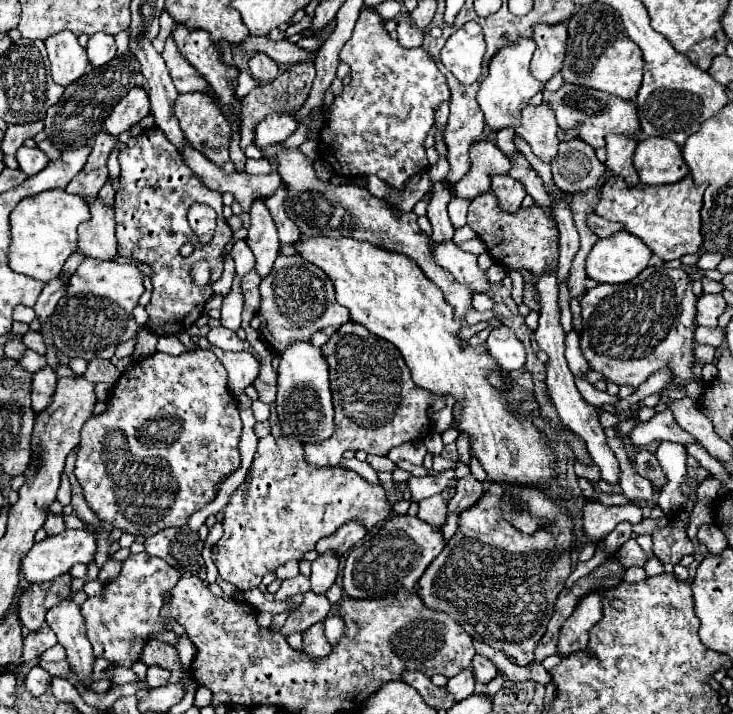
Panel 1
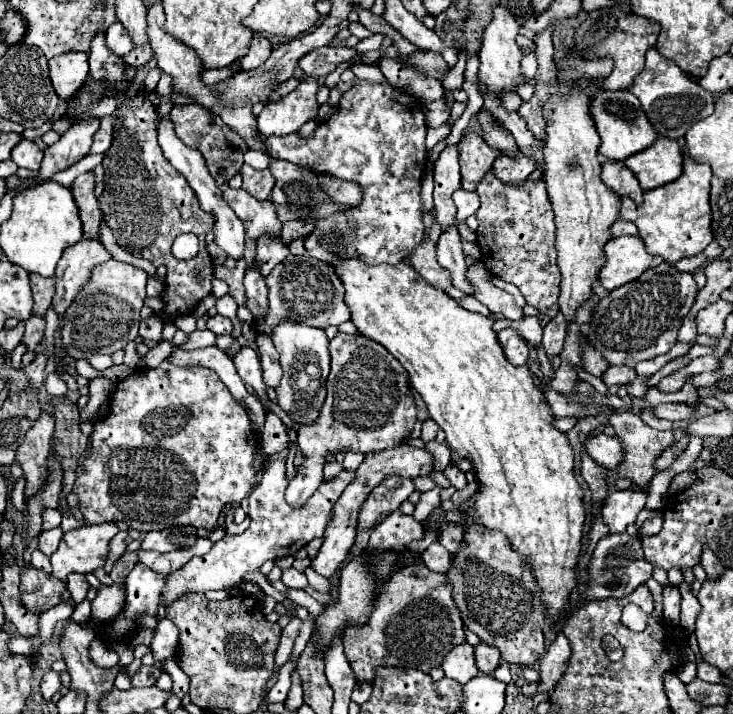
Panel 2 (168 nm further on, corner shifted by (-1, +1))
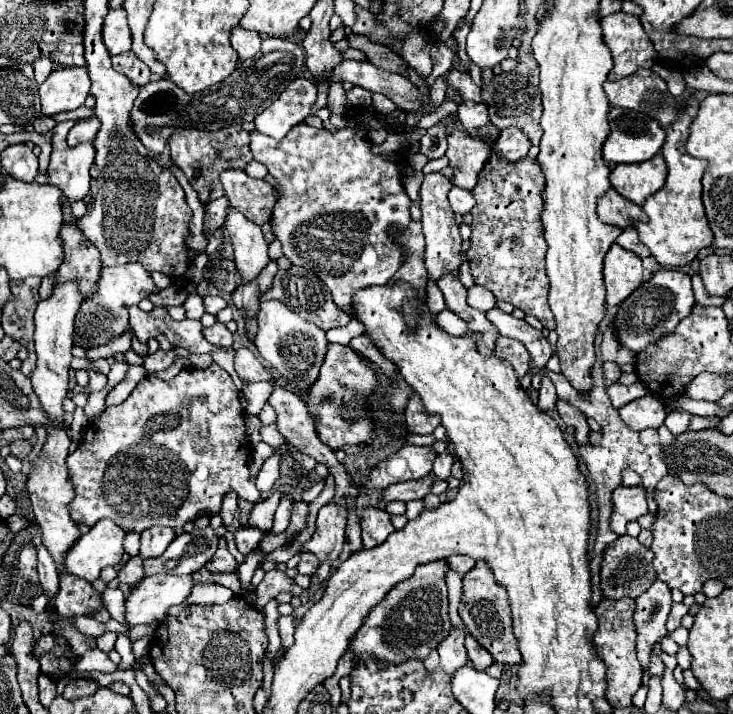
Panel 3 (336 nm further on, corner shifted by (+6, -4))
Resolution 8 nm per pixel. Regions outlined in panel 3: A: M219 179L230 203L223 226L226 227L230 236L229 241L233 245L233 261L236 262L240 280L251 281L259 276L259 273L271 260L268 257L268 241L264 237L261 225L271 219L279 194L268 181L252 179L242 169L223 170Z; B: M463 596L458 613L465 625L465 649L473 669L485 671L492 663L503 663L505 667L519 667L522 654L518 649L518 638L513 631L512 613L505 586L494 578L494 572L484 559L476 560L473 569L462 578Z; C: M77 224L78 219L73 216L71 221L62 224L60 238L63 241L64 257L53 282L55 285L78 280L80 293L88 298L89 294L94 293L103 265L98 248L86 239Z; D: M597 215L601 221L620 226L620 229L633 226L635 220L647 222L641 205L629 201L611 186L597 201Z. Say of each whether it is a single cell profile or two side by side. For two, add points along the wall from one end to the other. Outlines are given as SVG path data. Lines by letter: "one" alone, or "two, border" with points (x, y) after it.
A: two, border (229, 208), (237, 208), (260, 226)
B: two, border (466, 633), (476, 640), (495, 661)
C: one
D: one

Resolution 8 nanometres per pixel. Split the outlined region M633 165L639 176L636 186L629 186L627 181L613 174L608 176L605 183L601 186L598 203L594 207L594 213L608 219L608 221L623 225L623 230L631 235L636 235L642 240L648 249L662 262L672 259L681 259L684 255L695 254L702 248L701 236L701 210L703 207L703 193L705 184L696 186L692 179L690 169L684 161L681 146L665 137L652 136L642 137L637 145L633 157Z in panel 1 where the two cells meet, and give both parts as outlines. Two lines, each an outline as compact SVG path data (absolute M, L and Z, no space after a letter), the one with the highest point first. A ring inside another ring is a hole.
M642 137L633 157L639 182L648 185L678 183L691 176L681 146L665 137Z
M613 174L601 187L594 213L622 224L623 230L636 235L662 262L681 259L702 248L701 210L705 184L696 186L692 176L667 185L652 186L638 182L636 186L629 186L623 177Z

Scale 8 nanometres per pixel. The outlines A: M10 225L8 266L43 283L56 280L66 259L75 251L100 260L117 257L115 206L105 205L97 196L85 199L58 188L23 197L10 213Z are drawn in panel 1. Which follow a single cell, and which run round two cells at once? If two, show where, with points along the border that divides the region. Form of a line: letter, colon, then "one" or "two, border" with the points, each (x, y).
A: two, border (86, 199), (85, 201), (91, 216), (77, 227), (77, 250)

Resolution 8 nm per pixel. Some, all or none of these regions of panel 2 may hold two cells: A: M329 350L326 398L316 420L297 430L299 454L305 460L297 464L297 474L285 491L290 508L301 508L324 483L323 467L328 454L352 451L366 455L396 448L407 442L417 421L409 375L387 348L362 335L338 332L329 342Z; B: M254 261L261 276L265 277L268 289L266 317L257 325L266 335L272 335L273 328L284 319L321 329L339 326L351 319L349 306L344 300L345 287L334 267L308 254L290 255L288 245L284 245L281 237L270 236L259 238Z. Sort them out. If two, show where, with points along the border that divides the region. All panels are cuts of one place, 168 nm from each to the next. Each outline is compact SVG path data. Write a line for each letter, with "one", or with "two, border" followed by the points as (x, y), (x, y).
A: one
B: two, border (290, 255), (282, 259), (266, 277)

